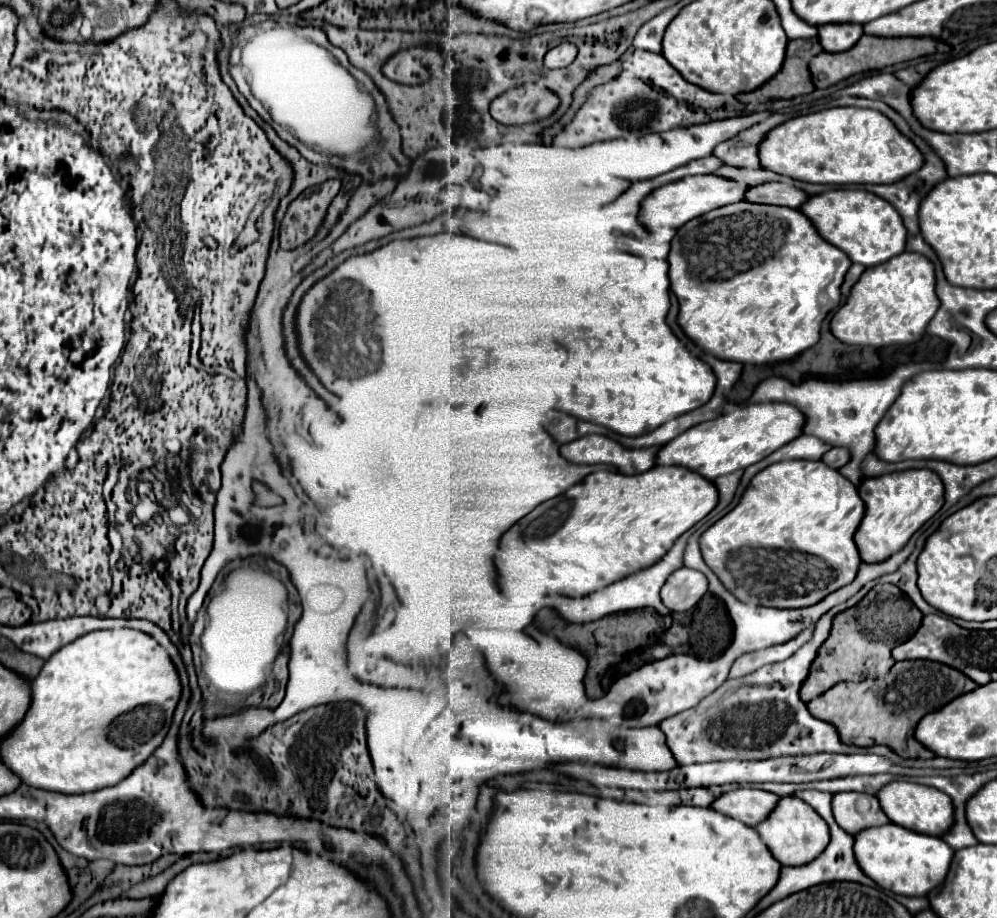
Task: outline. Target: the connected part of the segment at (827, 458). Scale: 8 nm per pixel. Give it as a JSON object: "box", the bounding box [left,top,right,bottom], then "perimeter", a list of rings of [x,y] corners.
{"box":[822,447,850,469],"perimeter":[[[832,447],[830,451],[826,451],[826,455],[822,455],[822,461],[834,469],[840,469],[842,465],[846,465],[848,459],[850,459],[850,453],[844,447]]]}

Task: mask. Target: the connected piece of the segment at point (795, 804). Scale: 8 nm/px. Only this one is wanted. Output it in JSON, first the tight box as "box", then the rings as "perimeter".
{"box":[756,795,830,867],"perimeter":[[[784,795],[778,801],[778,807],[762,823],[756,825],[756,831],[774,859],[778,859],[778,863],[784,867],[798,867],[814,861],[830,841],[826,821],[808,803],[802,803],[802,799],[794,795]]]}

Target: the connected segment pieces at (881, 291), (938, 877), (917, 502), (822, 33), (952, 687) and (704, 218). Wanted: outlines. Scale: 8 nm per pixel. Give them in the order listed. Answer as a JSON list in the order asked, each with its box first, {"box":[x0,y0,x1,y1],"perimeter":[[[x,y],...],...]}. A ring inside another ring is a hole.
[{"box":[832,251,940,347],"perimeter":[[[904,251],[862,273],[858,283],[852,287],[848,301],[832,317],[832,333],[846,345],[886,347],[896,343],[914,343],[922,337],[940,307],[934,287],[934,265],[924,255]]]},{"box":[854,823,954,897],"perimeter":[[[888,823],[854,835],[854,855],[858,859],[858,867],[862,867],[862,873],[876,881],[882,889],[896,895],[922,897],[944,881],[954,851],[946,847],[940,837],[914,833],[900,825]]]},{"box":[854,469,944,563],"perimeter":[[[912,469],[864,479],[858,493],[866,505],[866,513],[854,533],[854,543],[860,551],[862,563],[890,559],[944,505],[944,485],[940,477],[928,469]]]},{"box":[818,23,864,53],"perimeter":[[[828,23],[826,27],[818,27],[820,45],[830,53],[848,51],[850,47],[854,47],[854,43],[858,43],[862,35],[864,31],[858,23]]]},{"box":[808,661,978,759],"perimeter":[[[898,661],[882,679],[864,679],[860,683],[834,685],[824,695],[812,699],[808,703],[808,709],[816,719],[836,725],[840,739],[846,745],[888,745],[900,757],[932,759],[936,755],[914,737],[920,719],[942,709],[956,697],[974,691],[976,687],[978,685],[962,675],[962,671],[946,667],[938,661]]]},{"box":[668,203,852,365],"perimeter":[[[732,203],[732,205],[724,205],[720,209],[714,209],[706,215],[700,215],[692,221],[688,221],[686,225],[682,225],[674,239],[672,239],[672,249],[668,255],[668,277],[670,277],[670,289],[672,293],[678,297],[678,305],[680,305],[680,313],[678,313],[678,323],[684,329],[684,333],[698,345],[702,347],[706,353],[724,359],[724,361],[736,361],[736,363],[750,363],[750,365],[764,365],[764,363],[778,363],[778,361],[788,361],[798,357],[802,351],[810,349],[812,345],[818,343],[820,339],[820,325],[826,319],[826,315],[840,307],[840,285],[844,281],[846,271],[850,269],[852,261],[834,245],[826,243],[818,231],[814,229],[814,225],[810,223],[810,219],[806,219],[806,215],[802,215],[798,209],[788,209],[788,207],[772,207],[772,205],[758,205],[758,203]]]}]

